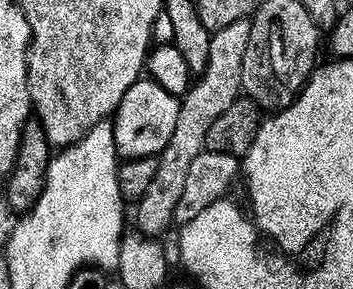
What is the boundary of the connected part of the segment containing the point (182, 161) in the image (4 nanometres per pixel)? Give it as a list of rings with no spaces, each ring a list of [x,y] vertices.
[[[248,19],[235,22],[235,26],[227,26],[227,30],[213,33],[211,42],[211,58],[207,62],[207,70],[203,75],[196,77],[195,83],[190,87],[189,93],[181,100],[179,110],[179,126],[175,126],[175,134],[171,134],[171,142],[160,153],[158,162],[158,173],[155,174],[151,186],[143,194],[141,200],[136,205],[137,224],[136,229],[145,236],[154,238],[164,237],[164,232],[169,227],[174,227],[175,210],[179,206],[179,198],[183,198],[183,189],[187,186],[191,166],[195,163],[195,158],[199,158],[207,150],[207,134],[211,134],[211,126],[235,106],[237,100],[243,96],[243,57],[247,55],[247,45],[251,43],[251,23]]]

